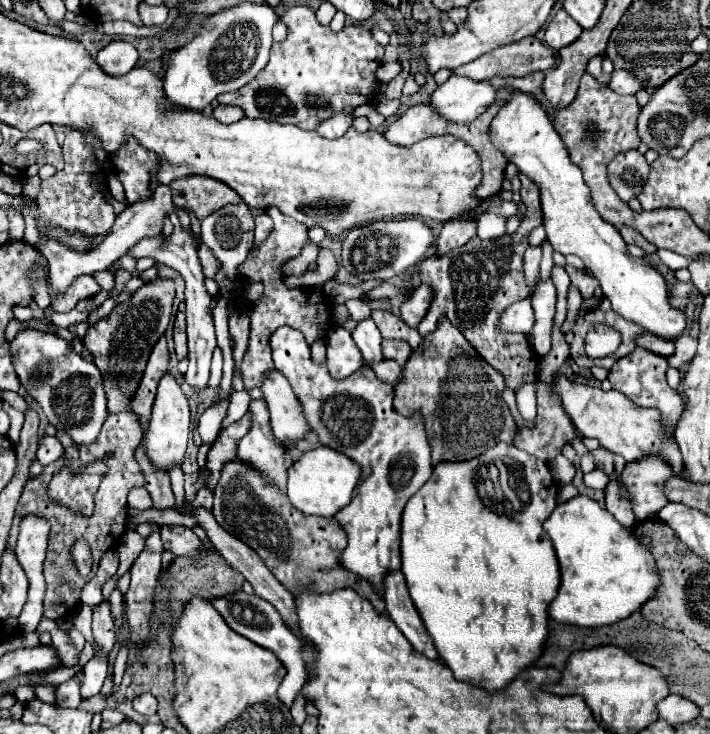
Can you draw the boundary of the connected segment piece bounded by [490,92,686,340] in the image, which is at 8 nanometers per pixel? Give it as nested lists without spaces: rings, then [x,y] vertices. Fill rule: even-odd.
[[[514,92],[514,96],[506,102],[506,106],[492,120],[492,124],[490,124],[490,140],[508,158],[508,162],[516,164],[516,168],[522,174],[530,176],[540,186],[544,228],[546,228],[546,234],[548,234],[548,240],[550,240],[552,248],[556,252],[560,252],[560,254],[576,254],[576,256],[580,256],[586,262],[586,270],[600,280],[604,296],[612,302],[612,308],[620,316],[624,316],[630,322],[636,322],[638,326],[644,326],[646,330],[650,330],[656,336],[676,340],[686,330],[686,318],[684,318],[684,314],[680,310],[670,306],[664,276],[658,270],[654,270],[644,258],[632,258],[628,254],[626,242],[622,240],[620,232],[612,224],[608,224],[608,222],[604,222],[600,218],[600,214],[594,208],[594,202],[590,198],[590,190],[588,190],[586,182],[582,180],[580,168],[572,166],[572,162],[568,158],[568,152],[566,152],[566,146],[564,146],[564,142],[560,142],[560,136],[556,134],[548,114],[544,114],[544,108],[540,106],[540,102],[536,102],[536,98],[532,94]]]

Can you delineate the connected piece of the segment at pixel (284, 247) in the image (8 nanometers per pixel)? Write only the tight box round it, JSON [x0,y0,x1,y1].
[238,206,332,390]

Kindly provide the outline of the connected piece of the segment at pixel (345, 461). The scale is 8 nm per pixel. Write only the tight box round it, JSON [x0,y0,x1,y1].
[288,446,360,518]

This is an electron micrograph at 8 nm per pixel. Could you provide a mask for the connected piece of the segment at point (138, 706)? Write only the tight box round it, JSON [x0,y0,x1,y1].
[134,694,156,716]

